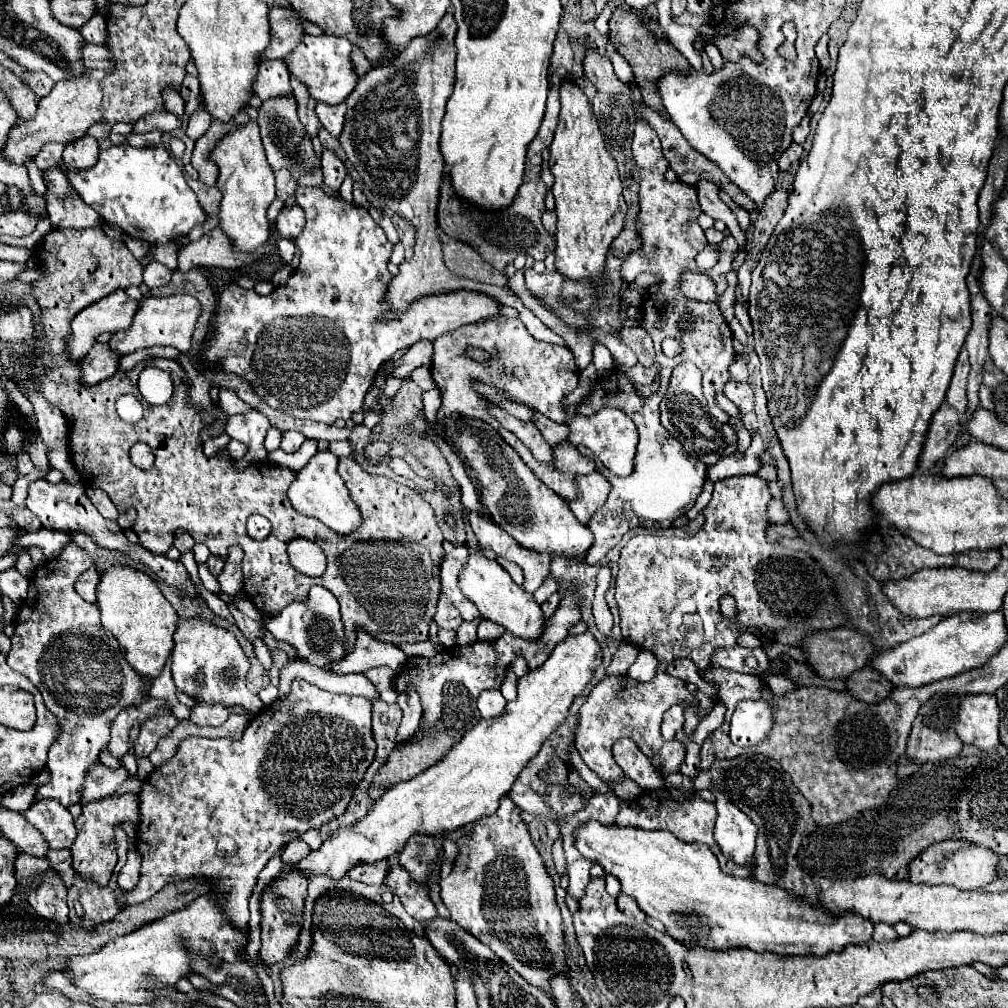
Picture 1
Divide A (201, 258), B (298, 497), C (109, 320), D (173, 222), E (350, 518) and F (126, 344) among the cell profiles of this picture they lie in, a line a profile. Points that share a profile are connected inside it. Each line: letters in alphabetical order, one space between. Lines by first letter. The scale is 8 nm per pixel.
A
B E
C
D
F

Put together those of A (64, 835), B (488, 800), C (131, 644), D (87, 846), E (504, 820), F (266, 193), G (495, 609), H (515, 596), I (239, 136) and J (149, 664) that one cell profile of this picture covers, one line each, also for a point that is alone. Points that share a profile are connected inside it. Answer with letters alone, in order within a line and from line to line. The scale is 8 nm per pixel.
A
B
C J
D
E
F I
G H

